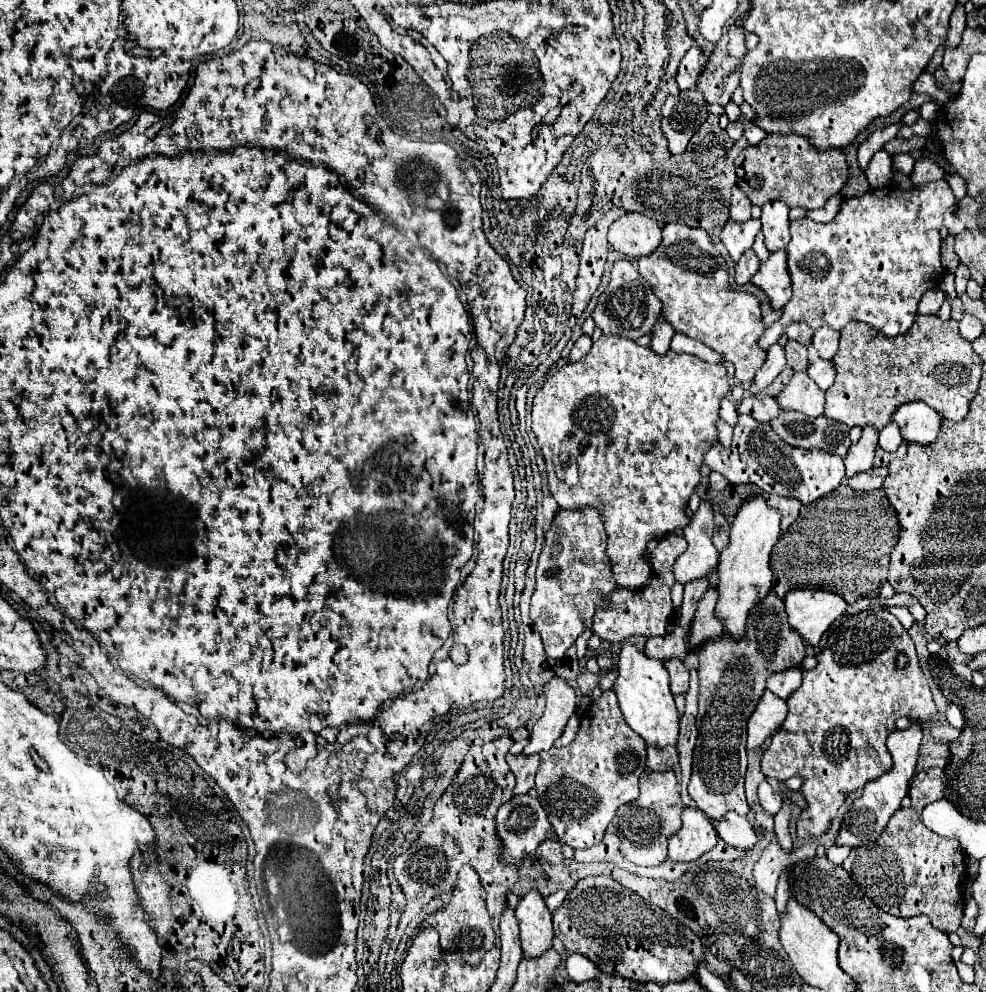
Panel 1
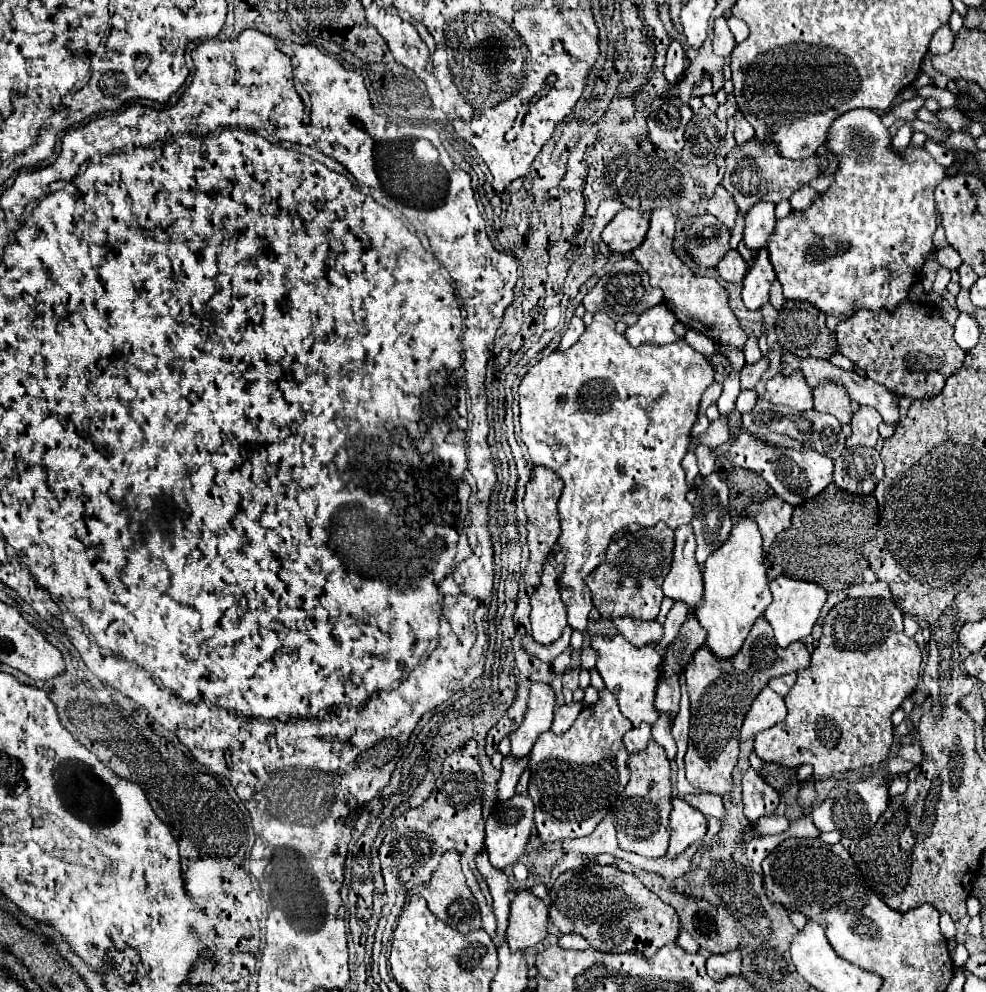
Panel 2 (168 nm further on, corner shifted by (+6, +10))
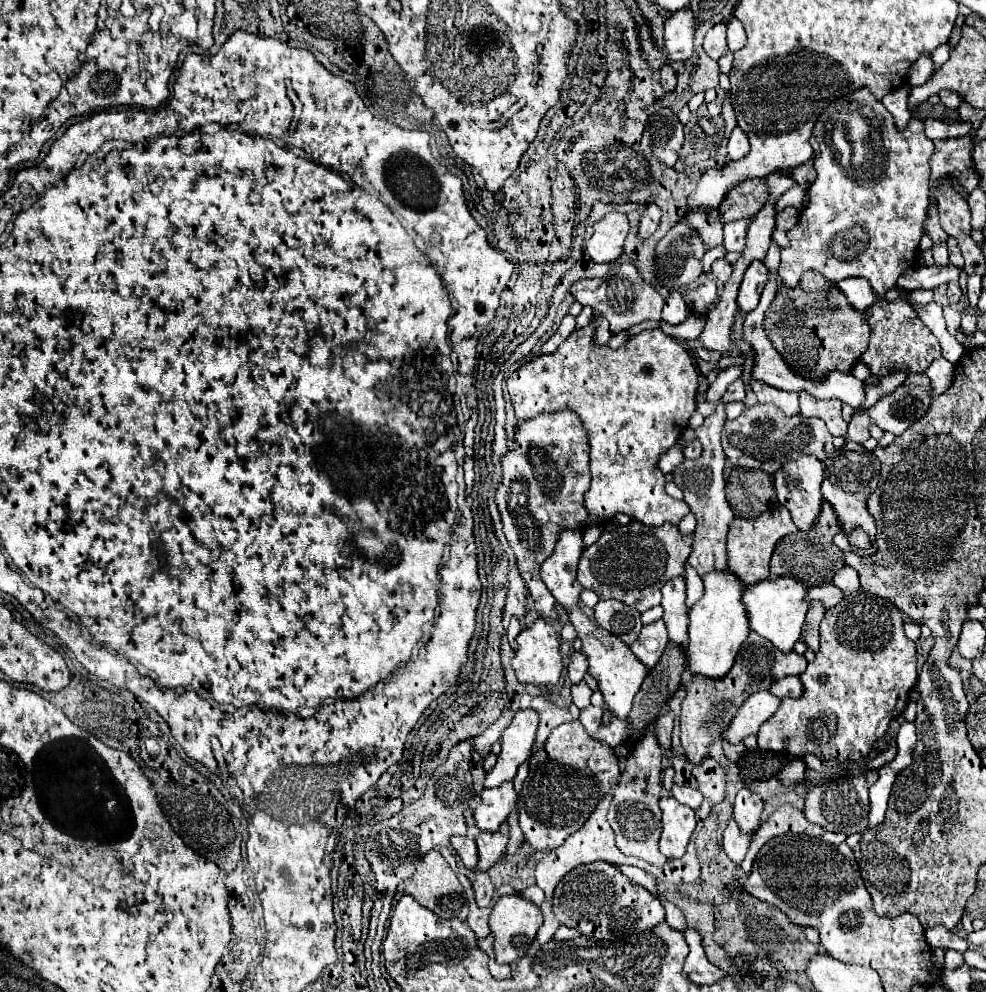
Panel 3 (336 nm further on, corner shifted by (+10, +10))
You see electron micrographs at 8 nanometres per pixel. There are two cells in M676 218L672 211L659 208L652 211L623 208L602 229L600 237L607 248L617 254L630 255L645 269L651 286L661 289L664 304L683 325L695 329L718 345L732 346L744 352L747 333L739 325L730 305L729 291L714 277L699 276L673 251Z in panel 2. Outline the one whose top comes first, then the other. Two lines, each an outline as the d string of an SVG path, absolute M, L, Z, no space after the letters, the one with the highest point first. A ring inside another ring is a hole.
M623 208L602 229L600 237L610 251L630 255L645 241L650 218L650 211Z
M659 208L650 211L650 214L645 241L639 245L638 249L632 251L632 254L635 261L648 273L651 286L661 289L664 304L683 325L706 335L715 344L732 346L743 353L748 336L739 325L739 319L730 305L729 291L719 279L695 275L691 267L673 251L676 218L672 211Z

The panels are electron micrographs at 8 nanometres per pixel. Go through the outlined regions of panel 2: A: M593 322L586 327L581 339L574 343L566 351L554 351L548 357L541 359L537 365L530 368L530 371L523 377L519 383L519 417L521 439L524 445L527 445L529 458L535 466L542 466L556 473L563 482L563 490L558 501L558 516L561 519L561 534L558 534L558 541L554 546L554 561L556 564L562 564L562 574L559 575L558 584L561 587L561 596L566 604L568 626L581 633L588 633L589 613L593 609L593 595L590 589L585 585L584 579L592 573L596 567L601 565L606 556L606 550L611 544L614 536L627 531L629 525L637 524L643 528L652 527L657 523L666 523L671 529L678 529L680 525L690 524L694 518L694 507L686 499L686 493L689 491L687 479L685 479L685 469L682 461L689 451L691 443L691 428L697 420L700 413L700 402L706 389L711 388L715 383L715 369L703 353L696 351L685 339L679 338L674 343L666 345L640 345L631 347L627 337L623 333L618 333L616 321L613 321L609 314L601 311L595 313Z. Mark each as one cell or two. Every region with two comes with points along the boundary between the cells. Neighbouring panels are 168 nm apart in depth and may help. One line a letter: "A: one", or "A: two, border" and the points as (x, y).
A: one

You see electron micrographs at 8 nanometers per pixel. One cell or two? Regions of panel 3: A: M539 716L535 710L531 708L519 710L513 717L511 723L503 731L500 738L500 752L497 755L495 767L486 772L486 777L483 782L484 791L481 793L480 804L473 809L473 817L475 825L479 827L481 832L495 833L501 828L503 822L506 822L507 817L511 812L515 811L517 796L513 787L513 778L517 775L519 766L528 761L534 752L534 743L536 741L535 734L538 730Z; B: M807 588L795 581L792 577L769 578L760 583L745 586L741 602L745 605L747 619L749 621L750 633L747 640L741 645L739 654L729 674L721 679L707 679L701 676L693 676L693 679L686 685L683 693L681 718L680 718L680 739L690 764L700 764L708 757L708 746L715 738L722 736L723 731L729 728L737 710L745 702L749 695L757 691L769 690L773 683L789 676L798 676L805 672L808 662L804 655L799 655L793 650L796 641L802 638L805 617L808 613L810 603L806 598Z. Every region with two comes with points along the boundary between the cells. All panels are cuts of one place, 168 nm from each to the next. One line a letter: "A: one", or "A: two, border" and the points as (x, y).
A: two, border (511, 782), (505, 781), (498, 786), (484, 789)
B: two, border (750, 631), (757, 632), (782, 651), (791, 650)

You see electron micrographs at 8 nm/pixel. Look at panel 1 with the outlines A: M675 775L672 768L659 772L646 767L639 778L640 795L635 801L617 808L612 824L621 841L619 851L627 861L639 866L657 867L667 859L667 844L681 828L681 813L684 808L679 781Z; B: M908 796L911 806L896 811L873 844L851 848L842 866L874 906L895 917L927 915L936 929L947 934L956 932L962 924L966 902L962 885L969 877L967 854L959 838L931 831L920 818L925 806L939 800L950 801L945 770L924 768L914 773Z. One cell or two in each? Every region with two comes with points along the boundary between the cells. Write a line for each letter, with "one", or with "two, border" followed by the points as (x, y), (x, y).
A: one
B: one

